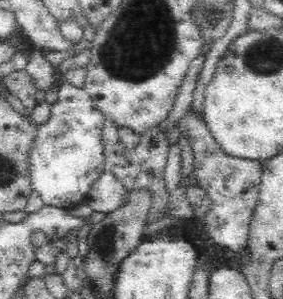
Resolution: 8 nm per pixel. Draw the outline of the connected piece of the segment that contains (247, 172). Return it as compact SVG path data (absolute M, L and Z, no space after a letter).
M191 116L181 120L180 129L187 125L187 134L190 136L194 154L193 175L197 185L207 191L212 200L212 207L201 224L203 230L216 245L224 245L229 249L239 249L248 241L248 223L253 207L258 201L259 179L261 165L255 161L231 157L222 150L207 130L203 119L193 120Z

